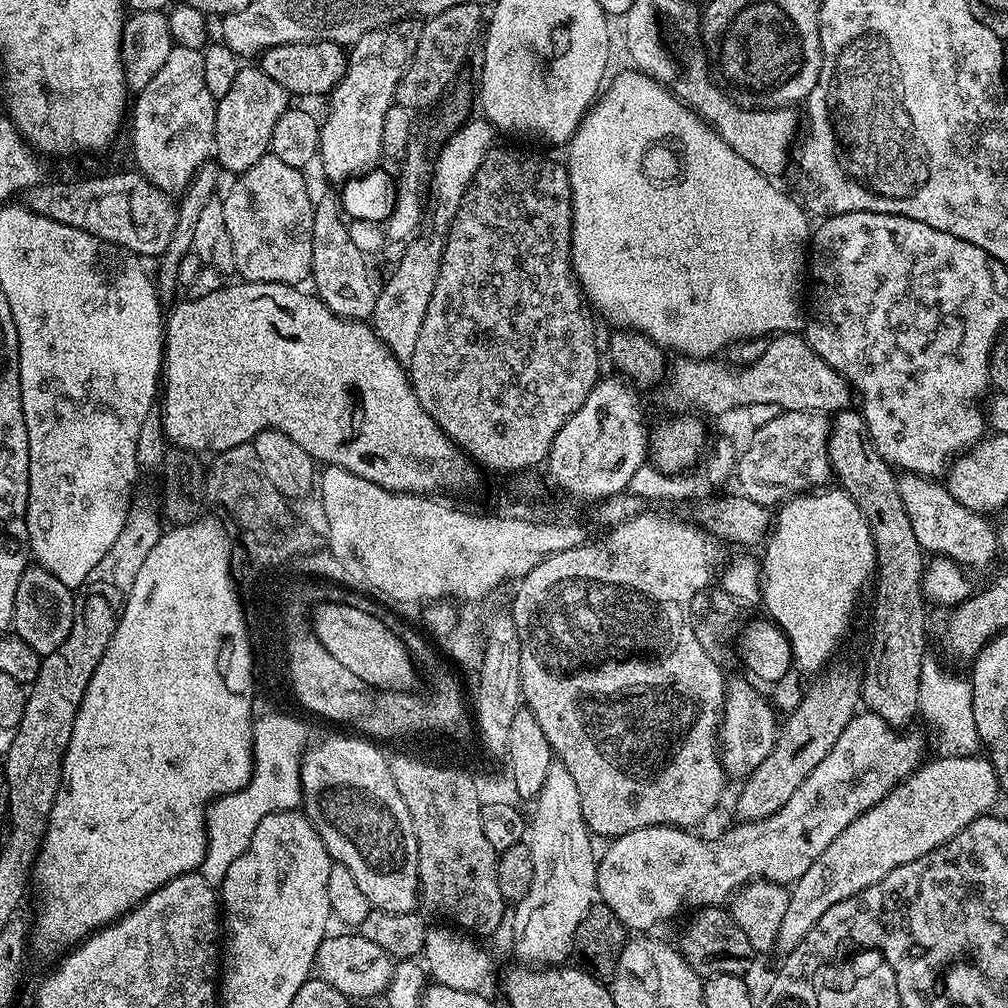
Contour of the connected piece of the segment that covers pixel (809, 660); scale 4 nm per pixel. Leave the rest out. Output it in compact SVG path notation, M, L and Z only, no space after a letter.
M824 486L819 490L807 491L803 495L797 495L792 499L785 500L779 505L778 511L774 516L774 523L766 537L766 543L763 545L764 560L762 556L762 608L765 608L767 619L771 620L784 632L789 644L792 647L792 659L795 667L802 673L816 672L827 669L830 662L828 659L840 648L840 643L844 640L844 635L852 628L852 615L856 612L856 603L860 600L860 591L864 587L869 587L876 571L876 547L872 537L872 527L866 522L862 510L854 502L850 494L846 494L844 489L839 486Z

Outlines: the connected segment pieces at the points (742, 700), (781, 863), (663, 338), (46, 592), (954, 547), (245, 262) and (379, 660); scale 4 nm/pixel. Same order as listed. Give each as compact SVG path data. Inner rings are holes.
M736 680L726 688L726 715L722 720L722 739L719 741L720 758L729 777L748 777L770 754L778 735L778 712L744 680Z
M861 711L846 726L846 730L842 730L830 754L826 754L826 758L810 770L806 782L794 790L794 795L787 800L786 806L782 806L782 810L755 821L737 823L737 828L730 829L717 840L703 840L695 836L695 831L664 824L632 830L630 834L613 839L596 866L599 899L607 908L614 910L614 914L618 914L625 928L644 934L655 924L674 919L683 910L684 904L727 905L744 885L751 884L753 880L768 880L771 884L785 886L795 884L806 870L810 870L810 866L814 866L818 854L822 854L822 850L826 850L826 846L830 846L842 830L846 830L846 826L882 802L882 798L886 798L925 763L924 740L912 731L897 730L878 718L878 714Z
M631 71L607 81L596 103L589 108L578 130L566 145L566 167L572 191L572 271L576 274L587 303L597 313L600 311L610 323L616 324L612 326L617 329L640 332L653 340L659 348L673 348L673 353L693 358L715 357L740 340L768 338L786 332L799 333L806 323L802 311L806 300L800 297L800 291L803 288L805 291L806 269L810 264L810 256L806 251L810 244L809 213L799 199L791 200L776 185L779 183L754 170L746 158L734 154L734 150L722 142L718 133L694 109L686 107L674 93L644 72Z
M39 566L25 567L22 578L18 578L18 590L14 590L14 614L12 628L15 635L26 642L38 653L45 657L56 652L62 642L66 642L66 634L70 634L74 622L74 606L76 597L73 589L68 588L50 570Z
M905 472L898 479L898 494L902 494L902 506L906 506L910 526L914 530L914 535L918 537L918 542L924 547L925 553L933 557L945 556L947 560L953 560L965 570L988 568L992 564L992 559L997 558L997 529L992 524L988 525L989 517L979 512L971 512L969 508L962 506L962 502L958 502L954 494L950 494L947 487L937 479Z
M266 155L258 158L250 170L239 173L236 180L222 196L226 214L226 231L234 246L236 272L239 279L254 284L290 284L303 285L312 275L311 255L314 249L311 239L314 238L314 196L308 193L308 184L304 181L305 173L294 166L286 166L282 158Z
M321 603L311 613L311 626L316 637L350 674L358 674L362 682L378 689L411 689L416 680L417 665L398 634L361 608L342 603Z

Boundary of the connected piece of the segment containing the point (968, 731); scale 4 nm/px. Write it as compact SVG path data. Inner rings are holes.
M925 659L918 682L918 712L930 727L936 728L936 740L945 756L970 756L981 747L978 726L974 726L974 698L967 679L952 678L938 661Z

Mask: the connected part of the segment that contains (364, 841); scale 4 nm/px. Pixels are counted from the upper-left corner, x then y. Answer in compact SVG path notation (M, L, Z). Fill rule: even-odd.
M346 735L332 736L321 744L311 745L302 764L302 811L318 830L333 861L344 864L346 870L354 874L362 894L366 894L373 908L394 914L417 911L421 903L418 838L414 834L414 822L410 822L410 810L406 810L406 802L402 802L402 794L398 794L398 786L394 786L389 757L384 757L371 739Z

